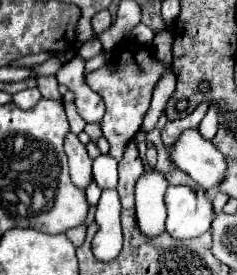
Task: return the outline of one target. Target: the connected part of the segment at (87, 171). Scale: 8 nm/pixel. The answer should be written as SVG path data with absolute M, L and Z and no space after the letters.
M71 132L65 138L65 152L69 156L69 170L71 170L73 184L85 190L93 180L93 160L87 156L85 146Z

